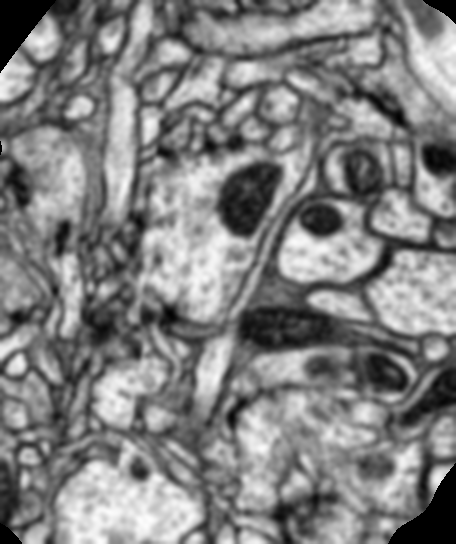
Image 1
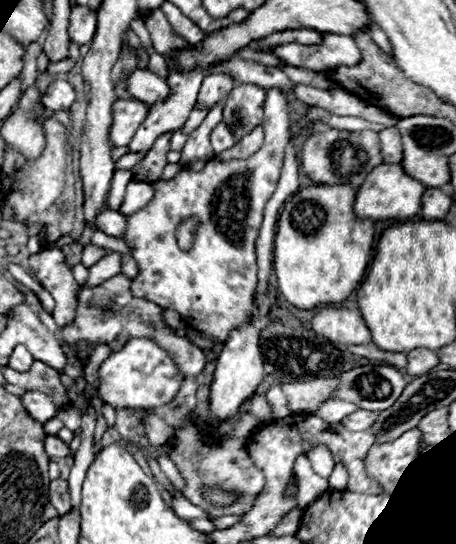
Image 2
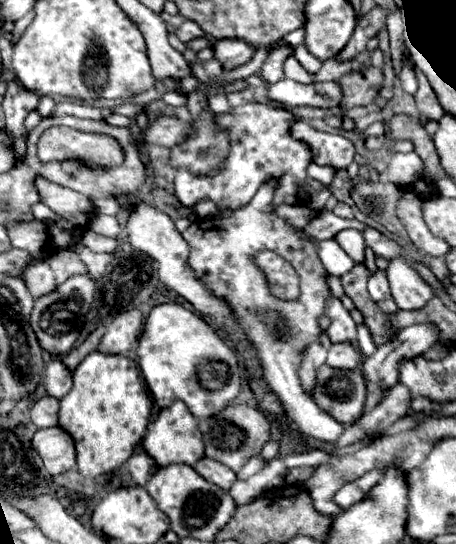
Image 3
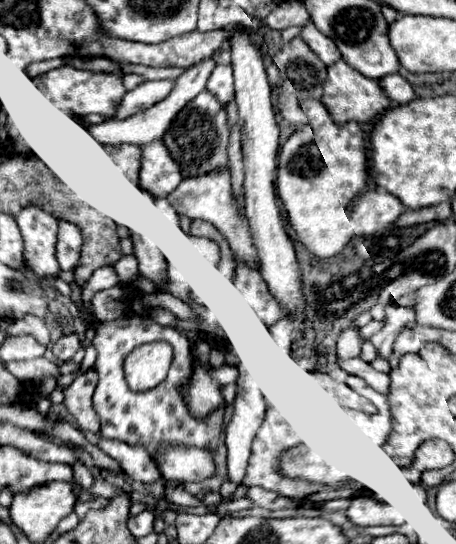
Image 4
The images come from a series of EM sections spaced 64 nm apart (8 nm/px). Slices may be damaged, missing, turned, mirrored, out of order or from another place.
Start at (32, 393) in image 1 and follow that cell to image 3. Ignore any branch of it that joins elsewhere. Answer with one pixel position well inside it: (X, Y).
(272, 67)

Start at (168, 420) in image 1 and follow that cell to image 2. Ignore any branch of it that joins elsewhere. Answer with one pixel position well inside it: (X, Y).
(157, 434)

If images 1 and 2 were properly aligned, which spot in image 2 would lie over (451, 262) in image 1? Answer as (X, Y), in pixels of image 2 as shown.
(437, 238)

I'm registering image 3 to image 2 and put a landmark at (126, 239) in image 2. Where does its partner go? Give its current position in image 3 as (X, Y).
(309, 224)

